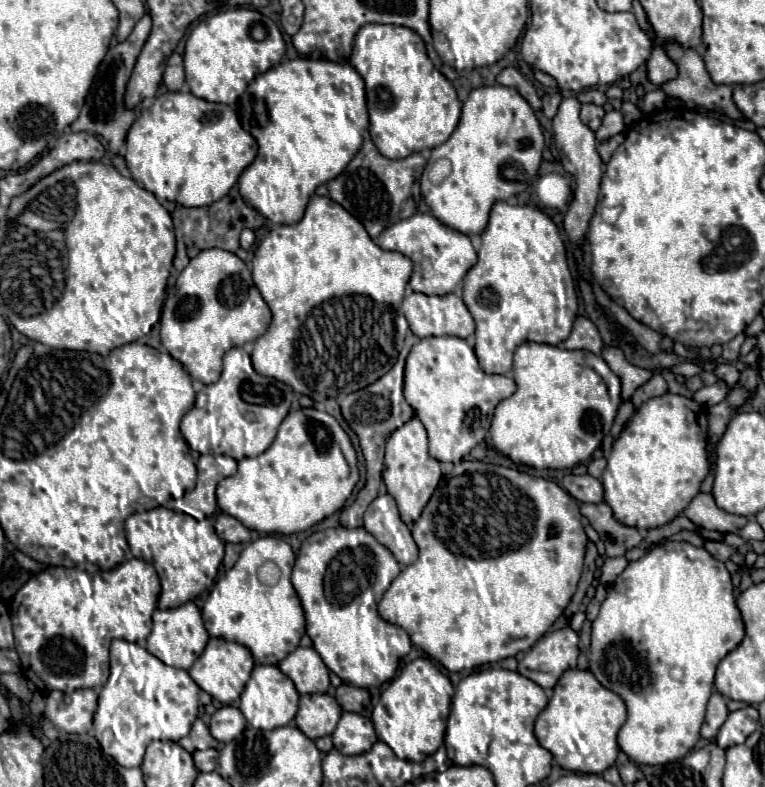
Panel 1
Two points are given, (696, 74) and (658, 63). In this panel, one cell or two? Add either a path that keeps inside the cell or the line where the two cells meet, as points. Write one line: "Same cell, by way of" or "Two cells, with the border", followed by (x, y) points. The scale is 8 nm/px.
Two cells, with the border (660, 87), (678, 76), (678, 67), (675, 66), (674, 60), (670, 59), (670, 56), (666, 53), (666, 46), (663, 43)

